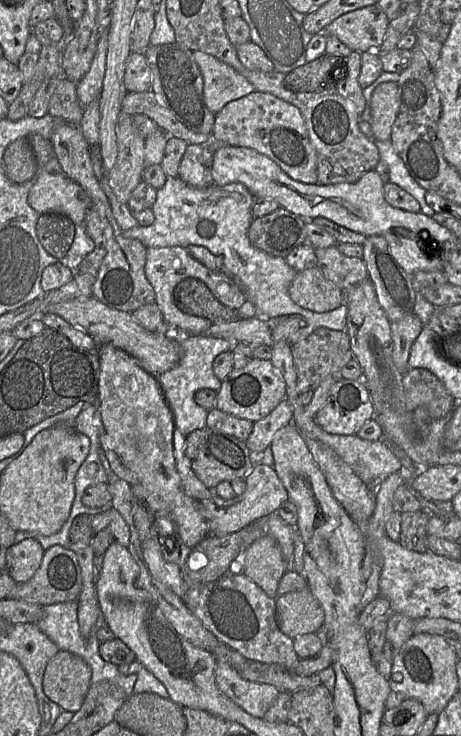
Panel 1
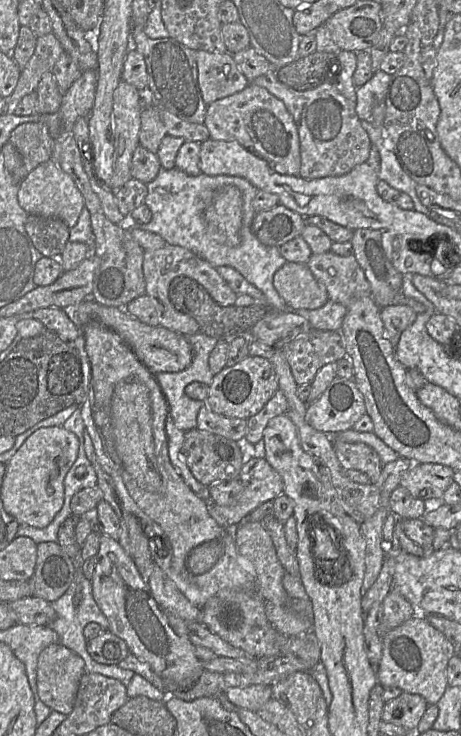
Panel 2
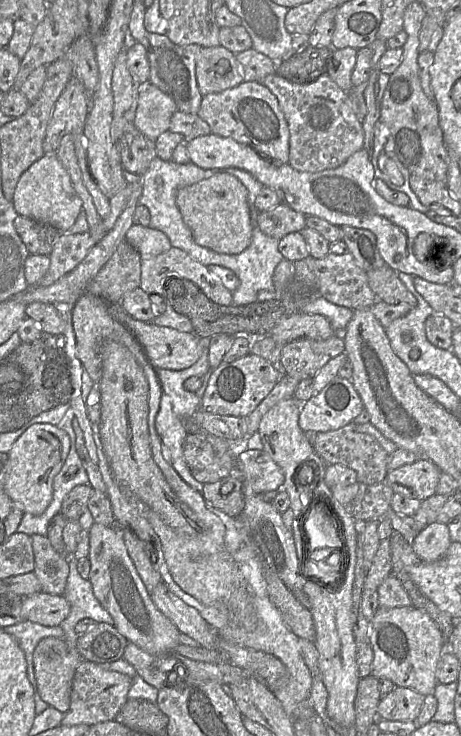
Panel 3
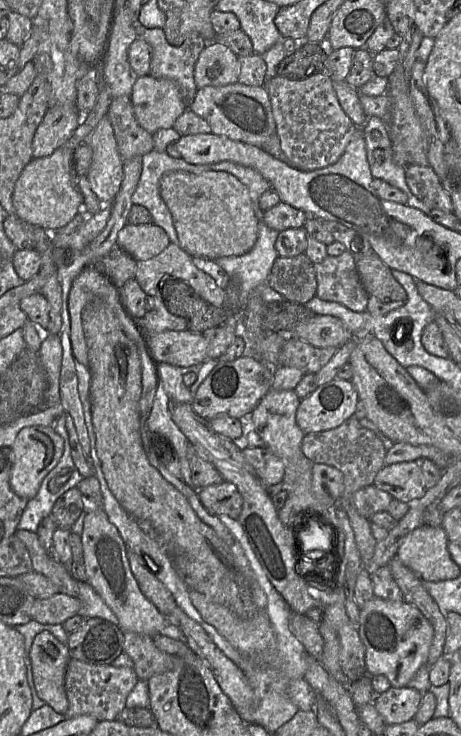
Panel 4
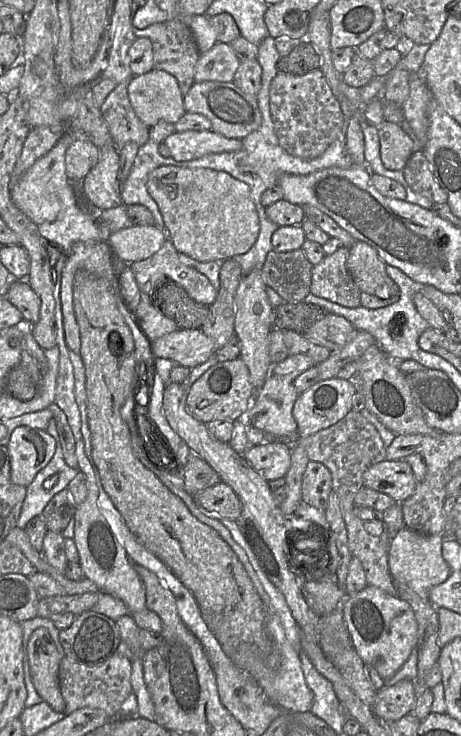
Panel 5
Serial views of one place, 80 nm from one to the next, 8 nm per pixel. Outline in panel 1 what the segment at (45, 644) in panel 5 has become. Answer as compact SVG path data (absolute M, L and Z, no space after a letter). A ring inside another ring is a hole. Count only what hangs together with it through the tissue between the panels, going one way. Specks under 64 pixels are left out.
M59 650L45 668L43 691L62 710L75 713L83 704L91 678L91 670L81 657Z

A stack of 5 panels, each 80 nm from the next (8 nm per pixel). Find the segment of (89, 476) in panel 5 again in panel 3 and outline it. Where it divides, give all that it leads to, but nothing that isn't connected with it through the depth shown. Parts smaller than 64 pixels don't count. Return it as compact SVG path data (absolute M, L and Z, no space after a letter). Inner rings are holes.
M95 522L88 533L91 564L88 579L95 597L113 617L114 626L128 642L150 654L174 653L176 646L181 644L181 632L154 604L128 554L122 529Z

